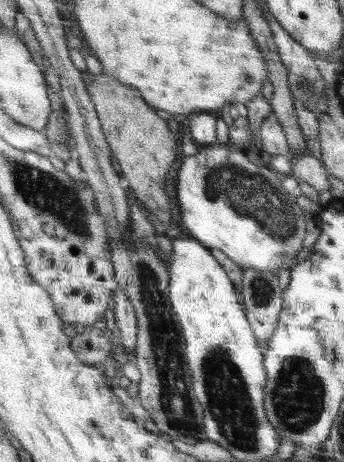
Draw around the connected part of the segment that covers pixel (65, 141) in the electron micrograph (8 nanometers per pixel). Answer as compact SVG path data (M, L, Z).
M49 85L49 95L53 101L53 114L45 133L52 141L53 154L65 163L74 156L76 151L74 136L68 123L68 109L62 95L59 92L53 92L51 85Z

